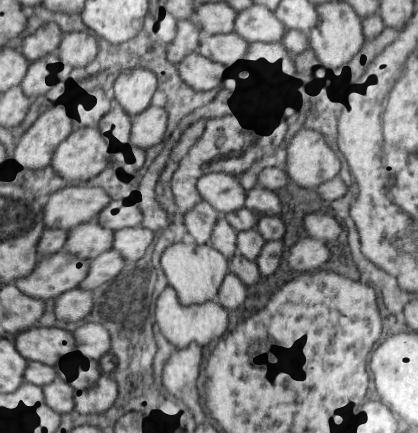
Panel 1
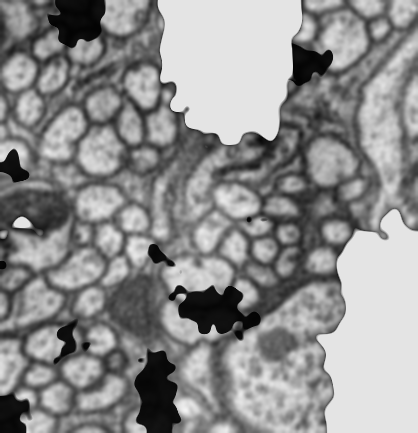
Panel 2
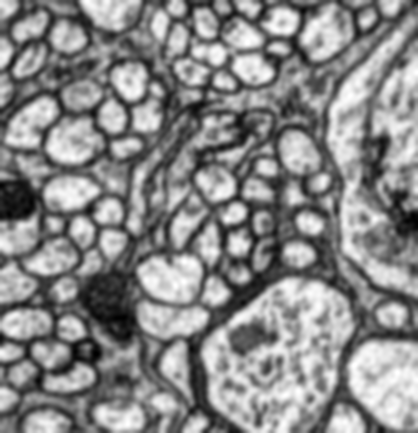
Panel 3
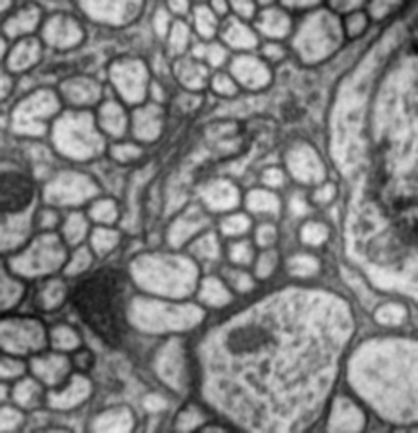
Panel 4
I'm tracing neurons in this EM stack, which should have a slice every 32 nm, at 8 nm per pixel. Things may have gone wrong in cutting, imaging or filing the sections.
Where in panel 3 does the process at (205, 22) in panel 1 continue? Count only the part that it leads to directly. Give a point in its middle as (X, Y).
(207, 24)

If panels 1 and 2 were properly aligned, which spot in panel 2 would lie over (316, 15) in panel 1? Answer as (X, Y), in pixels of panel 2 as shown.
(314, 26)

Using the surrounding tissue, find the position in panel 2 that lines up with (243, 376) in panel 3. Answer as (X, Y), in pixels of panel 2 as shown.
(280, 381)

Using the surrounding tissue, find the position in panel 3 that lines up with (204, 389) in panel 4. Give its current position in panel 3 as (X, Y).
(212, 391)

